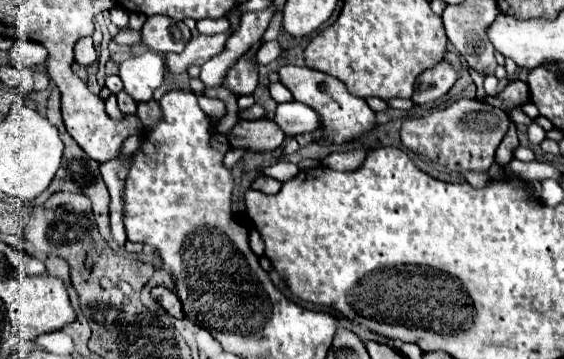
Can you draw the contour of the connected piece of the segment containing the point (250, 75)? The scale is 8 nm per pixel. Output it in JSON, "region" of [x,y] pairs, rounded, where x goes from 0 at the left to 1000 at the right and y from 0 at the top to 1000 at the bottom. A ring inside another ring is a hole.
{"region":[[[465,120],[447,125],[447,136],[433,159],[422,164],[422,175],[404,198],[397,242],[411,248],[422,265],[440,265],[440,259],[447,259],[454,248],[454,237],[457,237],[457,198],[454,198],[454,187],[447,175],[447,159],[450,159],[454,136],[461,136],[461,125]]]}

